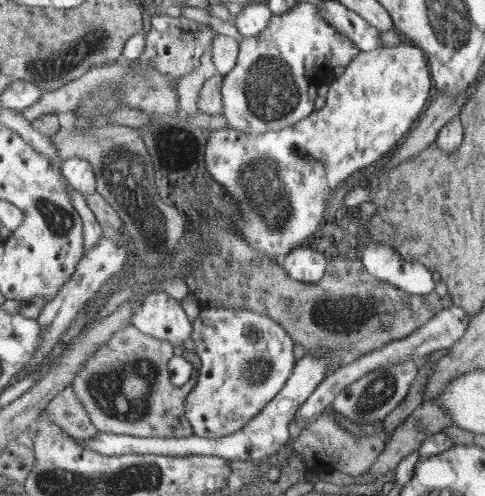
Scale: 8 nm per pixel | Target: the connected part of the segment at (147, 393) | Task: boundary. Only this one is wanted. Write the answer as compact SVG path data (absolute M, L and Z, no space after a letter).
M127 325L113 333L111 341L95 351L93 359L87 359L83 369L73 379L77 398L83 402L89 419L100 432L141 438L185 438L195 434L194 428L186 416L186 402L193 389L175 387L169 380L169 360L173 358L174 344L161 340L139 330L135 325Z

